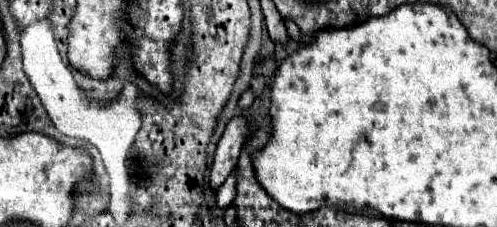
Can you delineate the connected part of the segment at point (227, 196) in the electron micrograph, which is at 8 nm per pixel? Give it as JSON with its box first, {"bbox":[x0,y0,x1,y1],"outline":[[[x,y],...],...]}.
{"bbox":[216,172,234,210],"outline":[[[234,172],[228,176],[228,180],[222,184],[222,188],[216,194],[216,206],[220,210],[226,210],[234,200]]]}

